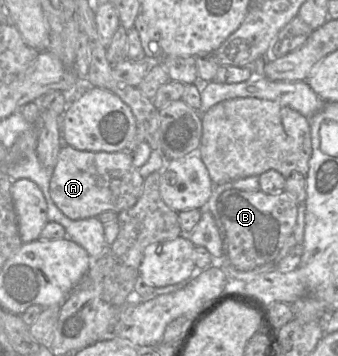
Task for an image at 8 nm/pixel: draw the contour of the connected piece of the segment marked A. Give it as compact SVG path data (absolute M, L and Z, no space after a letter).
M62 146L50 181L50 196L72 220L96 217L105 211L119 213L134 206L142 194L144 178L138 169L126 152L90 152Z

